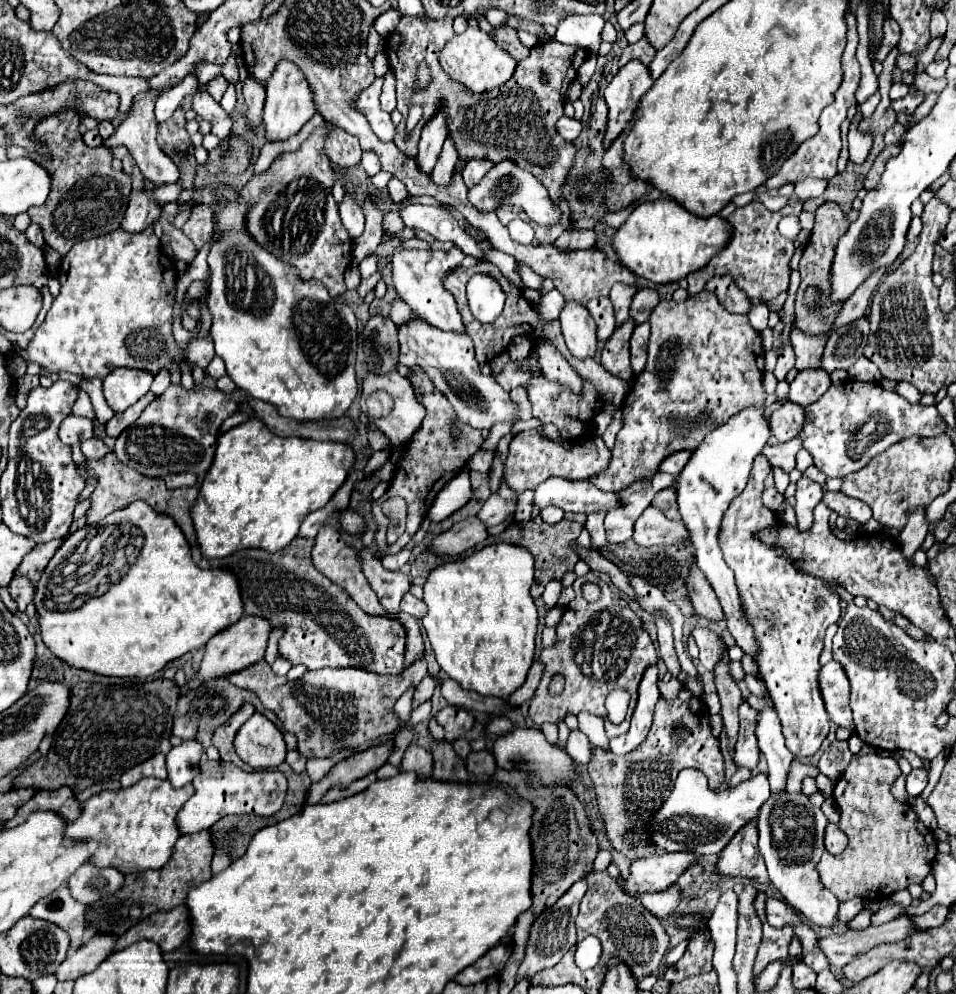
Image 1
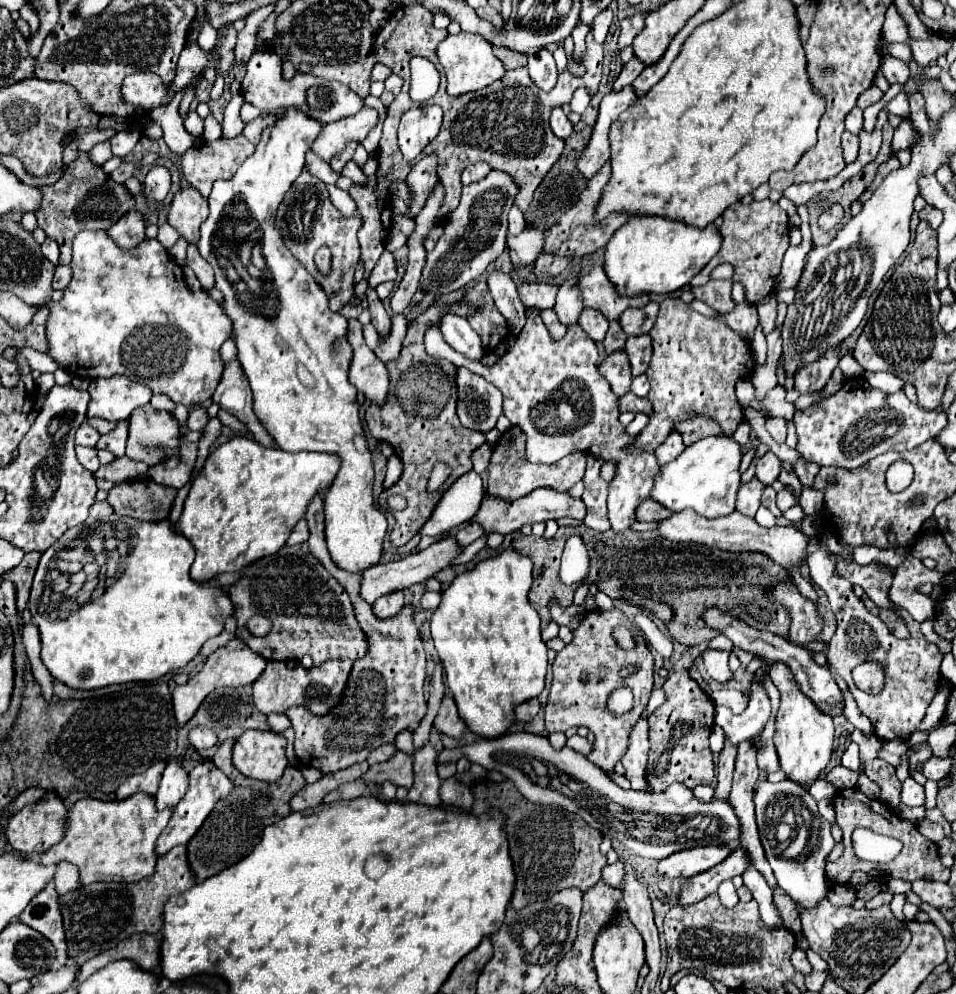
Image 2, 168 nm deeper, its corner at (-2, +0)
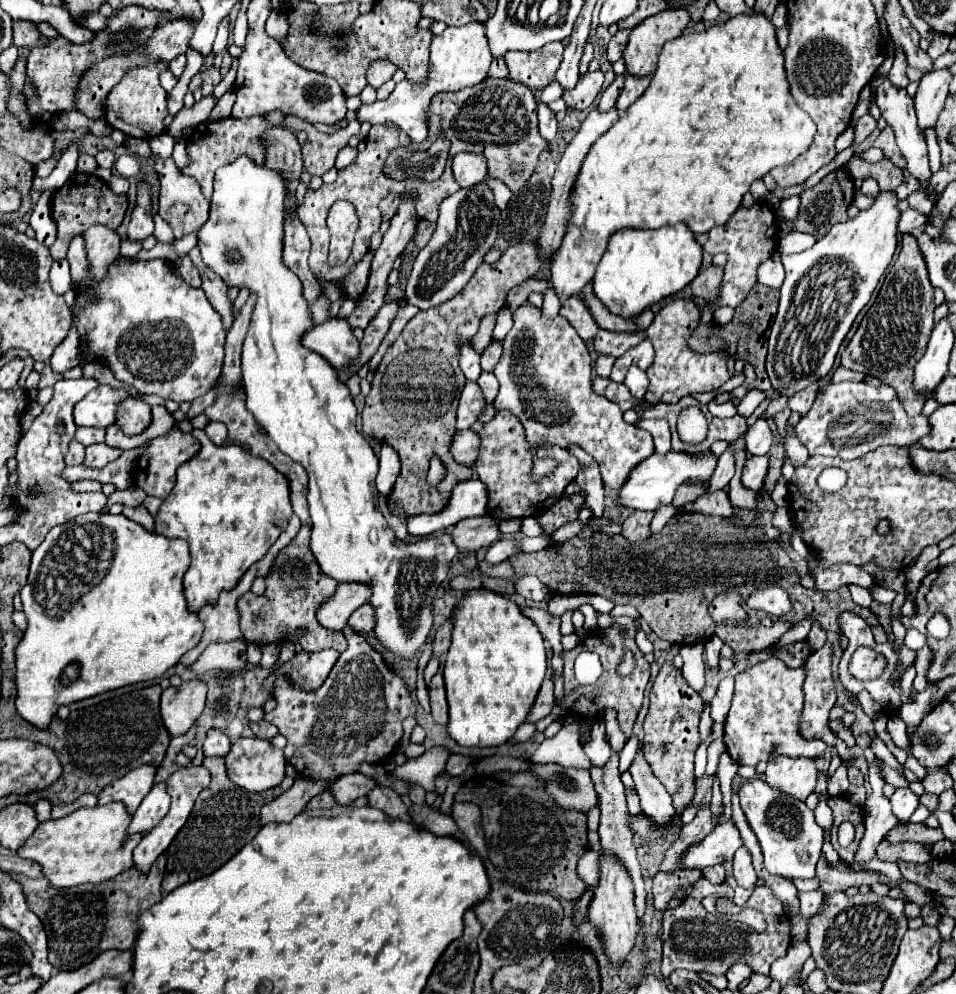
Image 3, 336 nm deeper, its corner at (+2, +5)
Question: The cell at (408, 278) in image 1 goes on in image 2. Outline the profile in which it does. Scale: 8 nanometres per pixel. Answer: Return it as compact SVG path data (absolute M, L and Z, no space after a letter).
M445 314L443 322L441 322L441 334L453 350L457 350L469 358L477 358L477 360L483 358L481 340L465 318L461 318L457 314Z

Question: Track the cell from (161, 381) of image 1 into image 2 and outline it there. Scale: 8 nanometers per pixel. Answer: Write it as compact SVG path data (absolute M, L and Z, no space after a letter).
M153 394L150 403L157 410L165 410L169 412L173 412L176 407L176 404L170 400L169 397L163 394Z

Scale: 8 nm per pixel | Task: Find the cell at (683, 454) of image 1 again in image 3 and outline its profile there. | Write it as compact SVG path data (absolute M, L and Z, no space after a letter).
M643 419L639 423L639 427L651 433L651 437L655 441L655 453L659 453L659 455L669 453L671 431L669 431L669 423L665 419Z

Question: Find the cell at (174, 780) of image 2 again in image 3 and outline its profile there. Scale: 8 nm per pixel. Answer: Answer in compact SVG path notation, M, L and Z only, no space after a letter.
M165 783L155 785L149 791L149 795L143 799L139 809L135 811L131 825L127 829L127 837L135 835L135 833L143 833L143 835L149 833L159 823L159 819L163 819L167 815L169 805L171 805L171 797L167 795Z

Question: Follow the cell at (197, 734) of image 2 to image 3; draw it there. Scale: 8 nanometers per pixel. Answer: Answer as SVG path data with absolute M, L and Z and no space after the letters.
M211 729L207 739L205 739L205 745L203 745L203 751L205 751L205 757L225 757L231 749L231 741L227 735L223 735L219 729Z

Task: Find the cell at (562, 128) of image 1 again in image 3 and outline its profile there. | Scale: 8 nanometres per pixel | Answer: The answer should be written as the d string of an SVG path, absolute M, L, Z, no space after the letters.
M539 103L539 135L545 141L551 141L557 133L557 119L555 113L551 113L551 109L545 103Z

